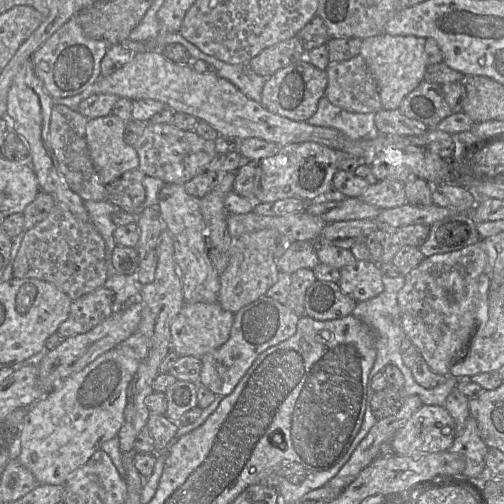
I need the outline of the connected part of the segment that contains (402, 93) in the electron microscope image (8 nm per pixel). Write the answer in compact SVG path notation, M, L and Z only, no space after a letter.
M382 33L362 40L360 54L371 71L380 95L382 109L398 109L402 100L425 78L428 66L426 40L417 36L392 36Z

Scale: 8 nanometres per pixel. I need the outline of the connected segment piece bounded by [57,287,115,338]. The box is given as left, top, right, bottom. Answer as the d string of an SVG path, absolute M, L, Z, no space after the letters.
M100 287L72 301L69 315L57 333L67 338L90 331L113 313L114 298L113 290Z

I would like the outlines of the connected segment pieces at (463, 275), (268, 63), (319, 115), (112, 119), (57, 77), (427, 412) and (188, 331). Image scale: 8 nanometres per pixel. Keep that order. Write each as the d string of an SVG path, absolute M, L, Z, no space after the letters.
M481 239L458 251L425 257L407 274L406 283L398 292L402 328L434 373L451 377L451 367L466 356L473 334L486 324L491 271L496 258L497 251L490 239Z
M298 37L279 42L262 50L249 62L249 67L258 75L269 78L277 71L306 57L304 49Z
M324 95L318 103L316 113L307 122L337 129L351 140L373 139L379 134L375 114L346 111L333 105Z
M113 114L89 119L87 122L89 155L104 185L129 170L139 168L136 149L125 141L125 123Z
M74 16L58 29L32 56L33 69L53 99L82 93L101 77L101 61L109 45L103 40L88 38Z
M422 405L391 440L393 453L423 456L447 452L456 438L455 420L444 406Z
M218 302L184 303L170 326L172 350L179 356L202 358L227 342L233 321L234 314L224 310Z

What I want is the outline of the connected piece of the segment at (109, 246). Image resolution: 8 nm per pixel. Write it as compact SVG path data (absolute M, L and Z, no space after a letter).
M106 200L84 201L84 205L90 216L91 223L98 230L105 242L105 258L107 264L107 275L113 276L118 274L111 263L111 257L116 243L113 237L116 225L112 221L112 214L123 211L119 206L113 204L112 202Z

